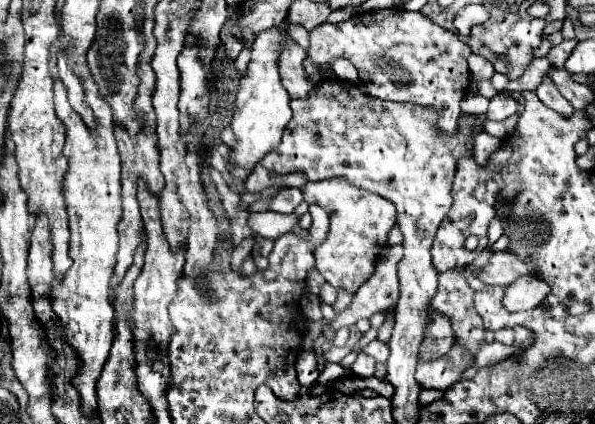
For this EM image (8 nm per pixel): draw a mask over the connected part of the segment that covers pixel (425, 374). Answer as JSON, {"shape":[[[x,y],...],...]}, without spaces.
{"shape":[[[455,344],[447,356],[433,360],[433,362],[419,362],[415,380],[421,388],[433,388],[433,390],[447,390],[451,384],[459,382],[463,378],[463,372],[473,366],[471,352],[463,352],[459,344]]]}

